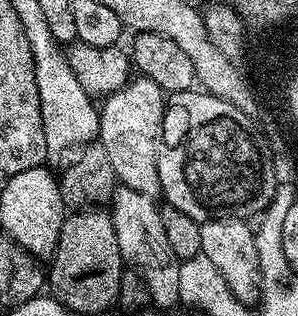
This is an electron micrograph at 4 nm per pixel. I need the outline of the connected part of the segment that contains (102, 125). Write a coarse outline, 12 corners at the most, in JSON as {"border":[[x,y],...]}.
{"border":[[141,75],[101,102],[118,185],[162,197],[168,97]]}

